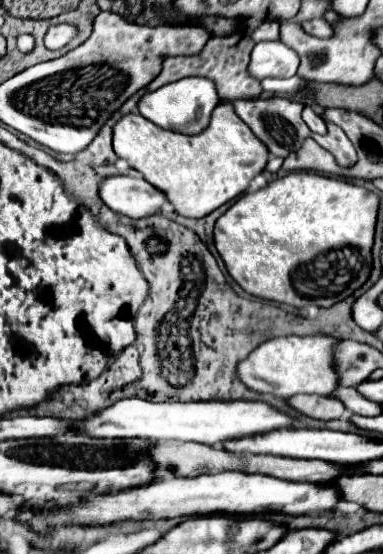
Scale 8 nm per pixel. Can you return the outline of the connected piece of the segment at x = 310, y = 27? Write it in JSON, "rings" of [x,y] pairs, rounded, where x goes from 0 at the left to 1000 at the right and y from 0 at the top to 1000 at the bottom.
{"rings":[[[804,36],[804,40],[789,43],[789,51],[804,61],[830,65],[830,69],[862,69],[862,65],[872,65],[872,51],[851,36]]]}

